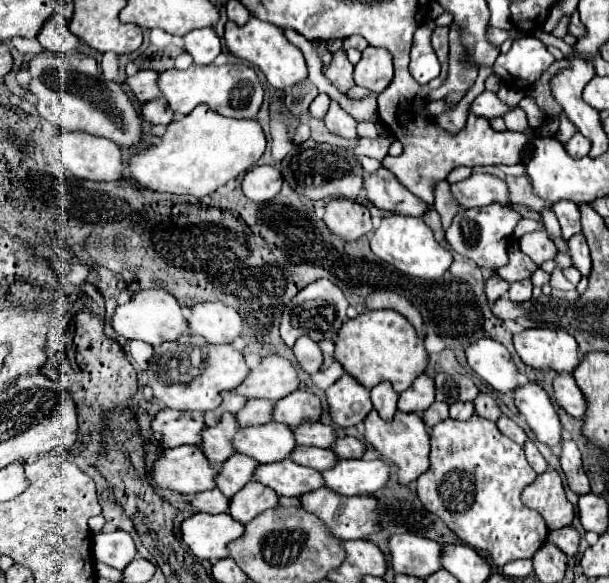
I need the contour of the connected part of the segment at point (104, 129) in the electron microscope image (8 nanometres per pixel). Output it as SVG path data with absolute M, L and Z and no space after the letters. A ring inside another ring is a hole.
M42 51L30 61L30 91L38 97L38 113L60 131L78 131L96 137L112 139L120 147L134 147L142 141L142 119L120 89L118 83L106 81L92 57L78 59L76 55L54 55Z

